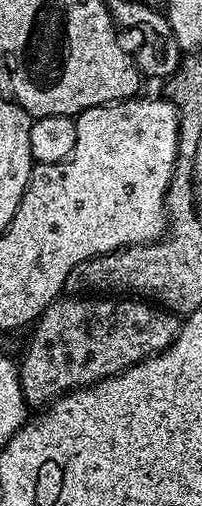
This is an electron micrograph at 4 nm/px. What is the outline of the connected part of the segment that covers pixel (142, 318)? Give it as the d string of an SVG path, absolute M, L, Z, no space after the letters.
M139 296L60 297L34 323L23 363L18 363L23 400L28 407L43 408L72 390L111 378L167 350L180 325L172 311Z

